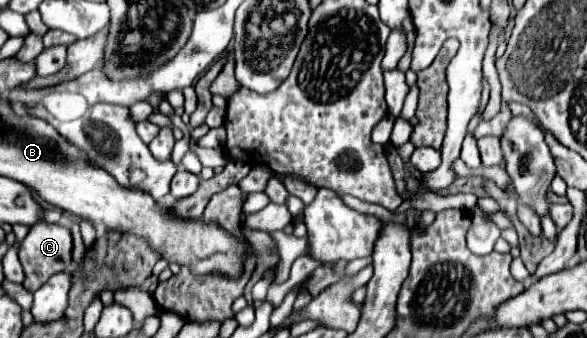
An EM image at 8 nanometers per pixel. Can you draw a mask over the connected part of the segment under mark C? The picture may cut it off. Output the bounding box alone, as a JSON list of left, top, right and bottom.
[18,222,74,292]

